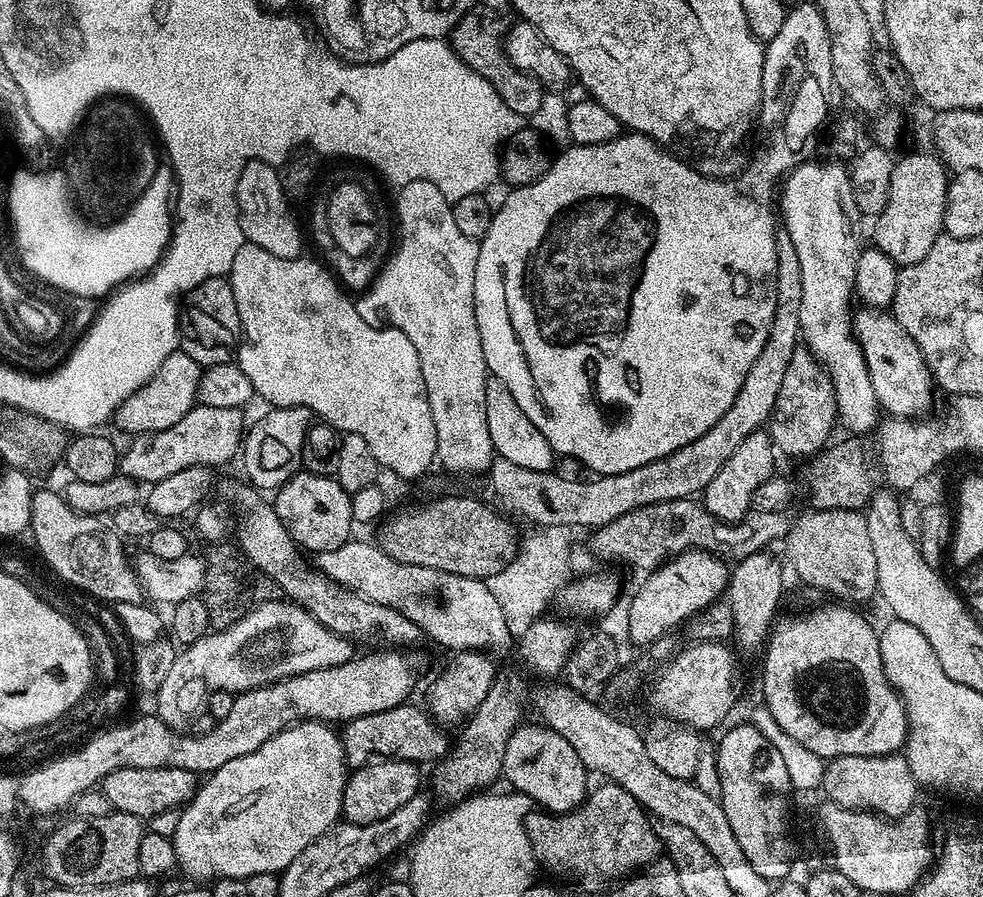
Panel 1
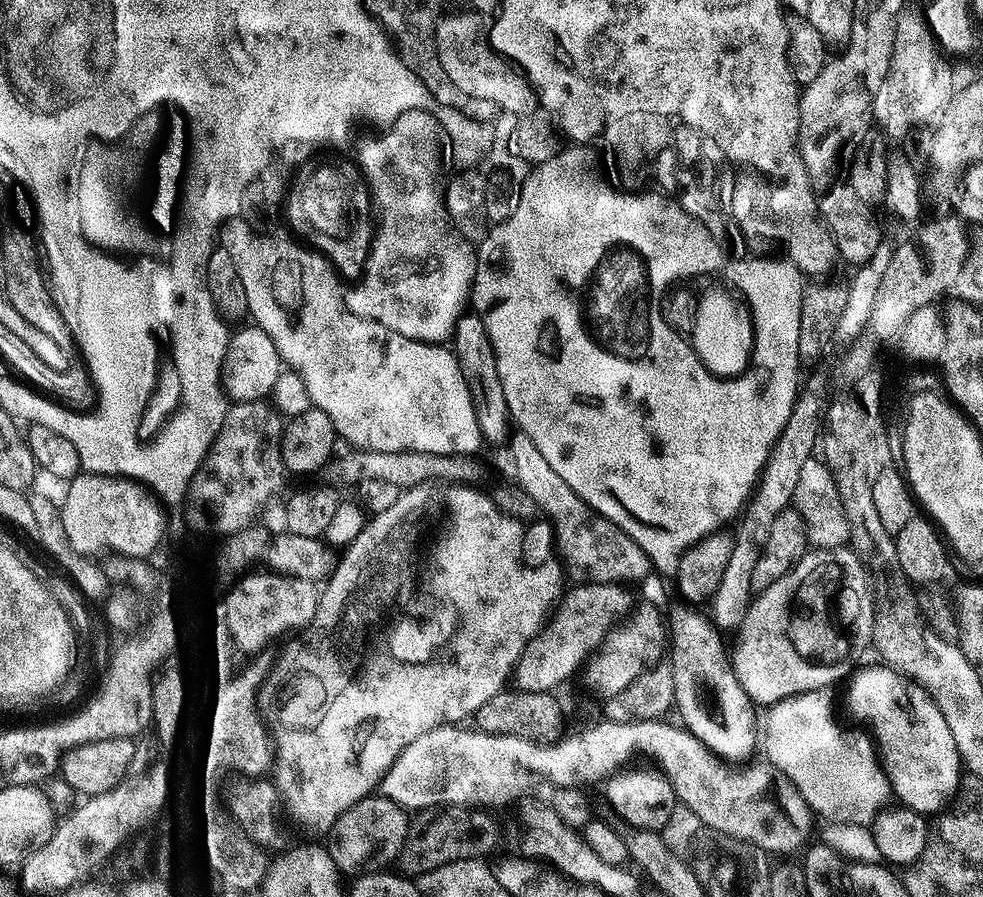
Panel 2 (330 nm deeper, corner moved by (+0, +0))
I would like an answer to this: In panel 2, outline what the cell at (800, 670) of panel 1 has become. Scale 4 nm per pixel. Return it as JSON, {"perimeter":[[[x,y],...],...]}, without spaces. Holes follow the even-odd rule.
{"perimeter":[[[879,666],[880,668],[861,667],[851,677],[850,702],[854,715],[864,718],[871,726],[875,743],[878,745],[878,755],[882,767],[888,775],[888,781],[897,800],[905,808],[913,808],[921,814],[936,812],[940,814],[949,807],[948,803],[957,799],[962,783],[962,765],[958,746],[954,746],[954,734],[950,734],[950,726],[946,726],[946,718],[942,718],[942,710],[932,699],[927,687],[917,681],[901,676],[895,668]]]}

